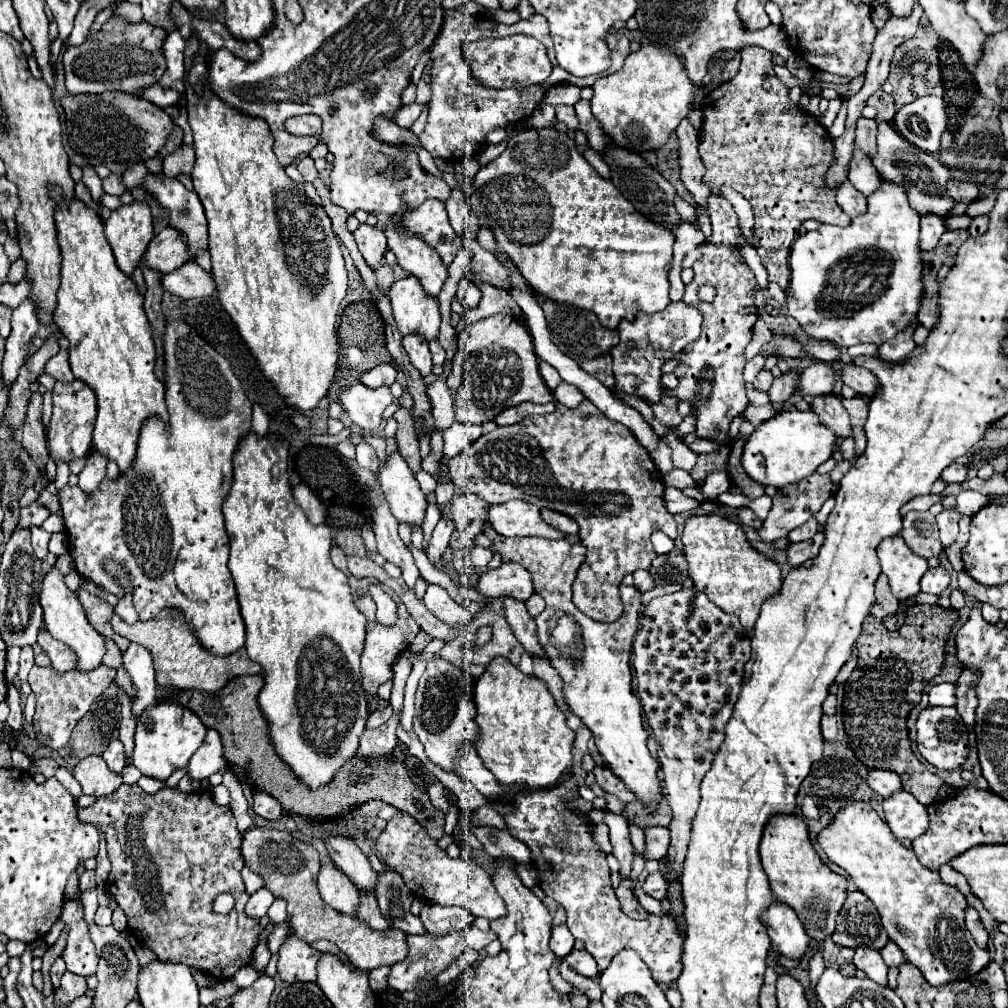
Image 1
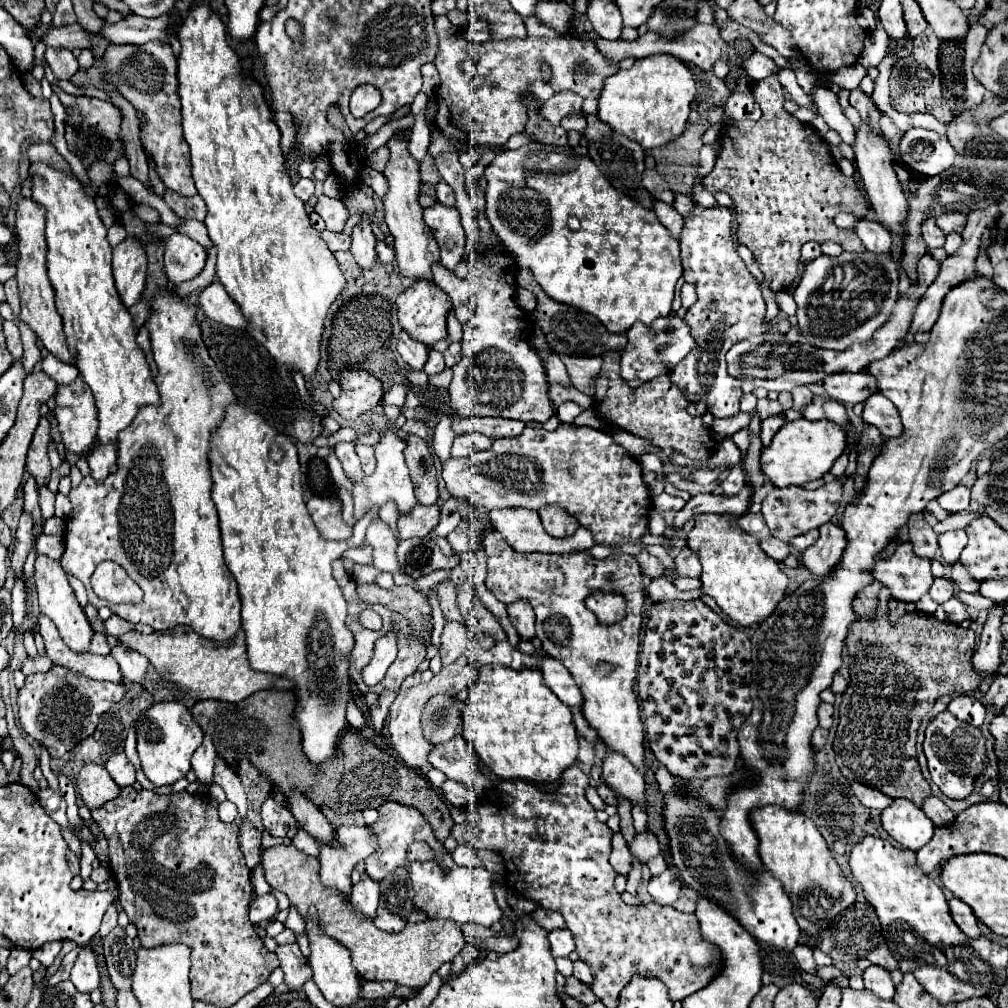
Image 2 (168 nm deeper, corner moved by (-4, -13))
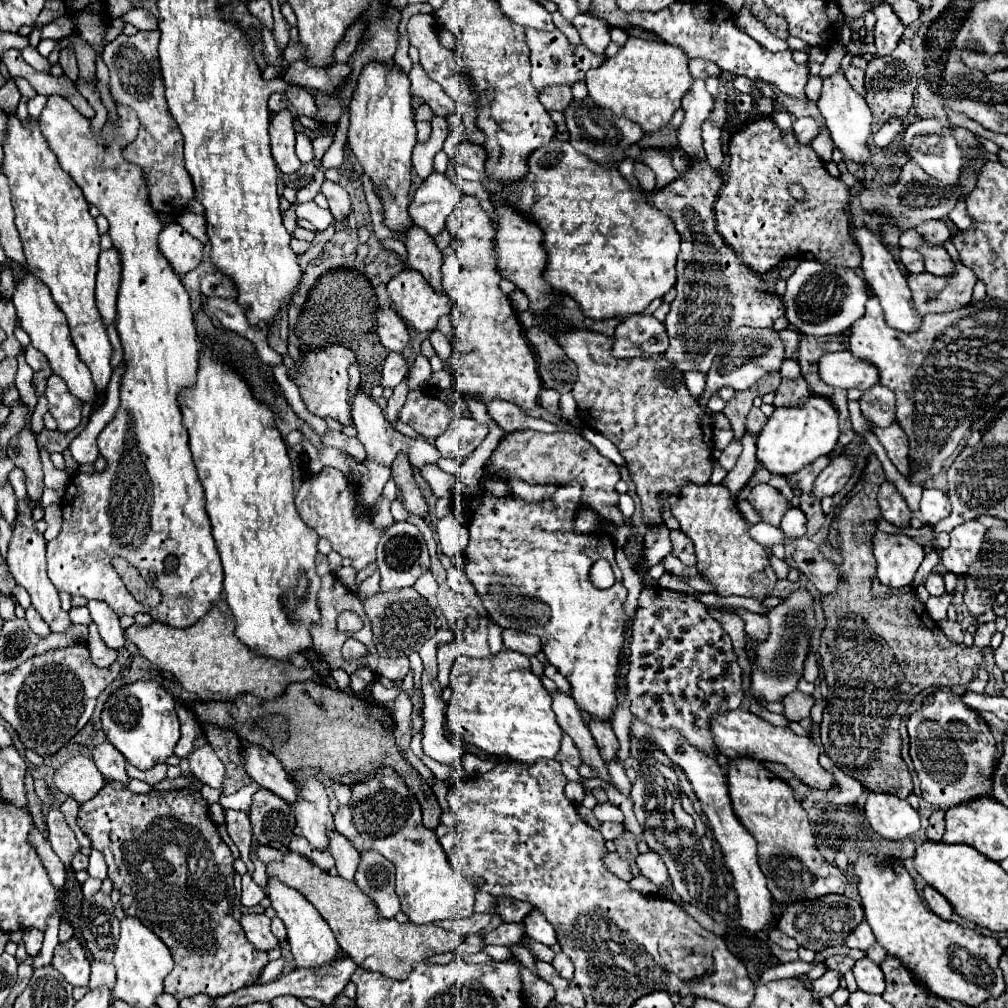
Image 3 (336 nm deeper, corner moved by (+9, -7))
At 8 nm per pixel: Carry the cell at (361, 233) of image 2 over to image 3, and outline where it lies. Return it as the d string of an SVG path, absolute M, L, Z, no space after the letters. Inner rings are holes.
M325 180L323 186L321 186L321 192L327 196L329 200L329 208L331 208L331 214L335 216L335 222L339 224L345 224L347 222L347 216L351 212L351 198L347 194L345 188L341 188L339 184L335 182L329 182Z

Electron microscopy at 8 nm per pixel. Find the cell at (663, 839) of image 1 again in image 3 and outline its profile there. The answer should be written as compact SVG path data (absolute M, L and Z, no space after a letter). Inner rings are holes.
M603 822L601 824L601 834L605 840L615 840L623 832L625 832L625 824L619 824L619 822Z

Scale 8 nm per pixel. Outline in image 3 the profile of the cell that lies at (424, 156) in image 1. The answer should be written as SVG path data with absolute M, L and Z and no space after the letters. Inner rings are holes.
M413 66L409 80L411 80L411 96L422 98L435 115L449 116L449 114L455 113L457 104L443 92L443 88L439 88L439 84L435 84L431 78L427 78L427 74L423 72L421 66Z

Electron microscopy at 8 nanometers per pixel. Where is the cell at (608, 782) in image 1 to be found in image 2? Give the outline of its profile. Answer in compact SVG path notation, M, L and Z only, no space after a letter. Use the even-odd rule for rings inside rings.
M608 752L602 770L606 784L612 790L632 802L644 802L644 776L626 756L618 752Z

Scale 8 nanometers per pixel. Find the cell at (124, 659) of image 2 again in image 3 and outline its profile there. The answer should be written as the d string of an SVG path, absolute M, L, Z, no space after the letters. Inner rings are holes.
M98 600L88 601L87 608L89 608L91 618L99 628L99 636L107 644L107 648L121 650L125 646L125 636L119 626L119 616L107 604Z

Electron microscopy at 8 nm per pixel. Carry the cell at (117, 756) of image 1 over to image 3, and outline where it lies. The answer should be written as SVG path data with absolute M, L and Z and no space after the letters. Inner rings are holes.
M103 742L93 750L93 762L107 780L117 780L121 784L129 782L129 776L125 772L127 760L119 754L119 750L111 742Z

